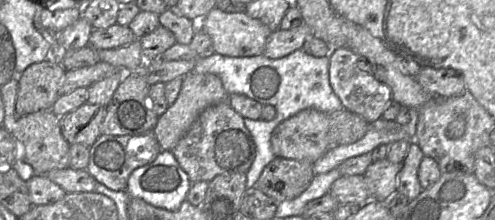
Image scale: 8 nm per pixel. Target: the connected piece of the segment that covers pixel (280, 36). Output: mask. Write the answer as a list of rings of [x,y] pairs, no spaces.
[[[306,24],[289,30],[276,29],[268,37],[263,55],[271,59],[285,57],[302,49],[311,35],[312,32]]]

